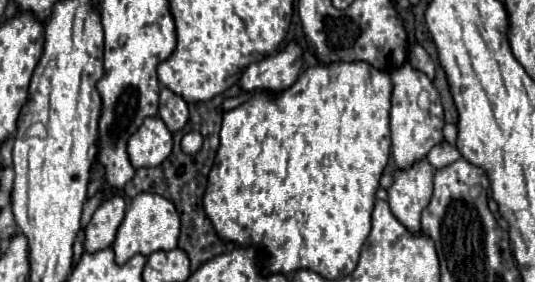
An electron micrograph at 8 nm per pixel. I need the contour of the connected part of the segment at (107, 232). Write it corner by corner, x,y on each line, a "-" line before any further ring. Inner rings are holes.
112,195
104,201
92,215
88,227
84,229
84,251
96,253
114,243
118,225
124,219
126,201
120,195

